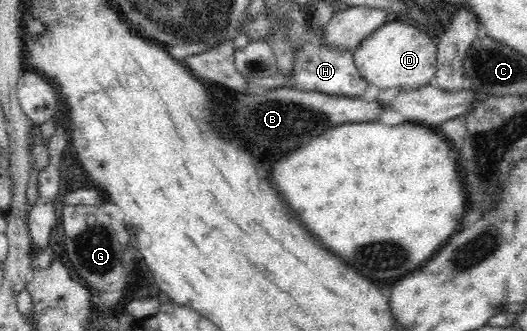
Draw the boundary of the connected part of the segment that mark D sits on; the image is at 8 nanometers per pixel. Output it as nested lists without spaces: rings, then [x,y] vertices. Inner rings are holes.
[[[390,19],[353,50],[354,62],[362,78],[380,88],[380,91],[388,88],[420,88],[434,82],[437,39],[412,24]]]

